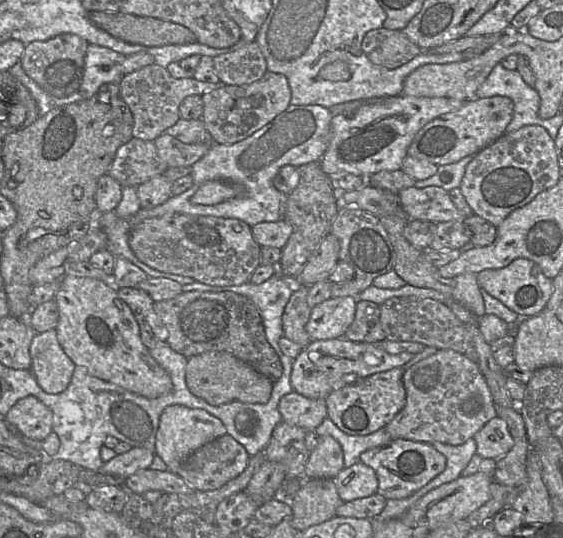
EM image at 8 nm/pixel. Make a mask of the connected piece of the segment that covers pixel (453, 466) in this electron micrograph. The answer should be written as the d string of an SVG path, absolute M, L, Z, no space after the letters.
M473 437L458 446L444 444L437 441L430 444L446 457L446 468L441 474L422 487L422 496L429 493L432 489L460 477L461 472L476 453L477 447L476 441Z

